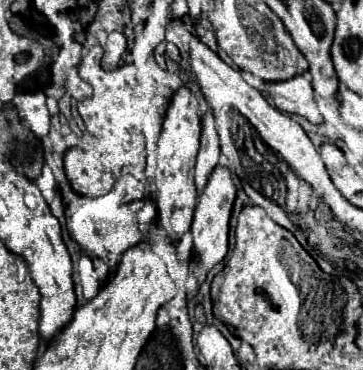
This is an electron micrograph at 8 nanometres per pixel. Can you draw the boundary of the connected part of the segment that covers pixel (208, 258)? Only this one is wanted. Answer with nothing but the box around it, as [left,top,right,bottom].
[191,165,237,269]

